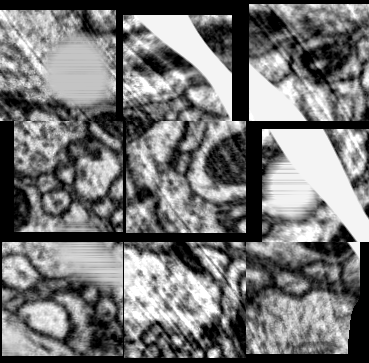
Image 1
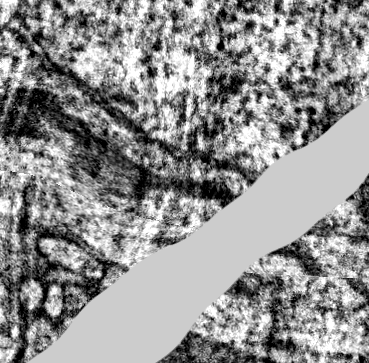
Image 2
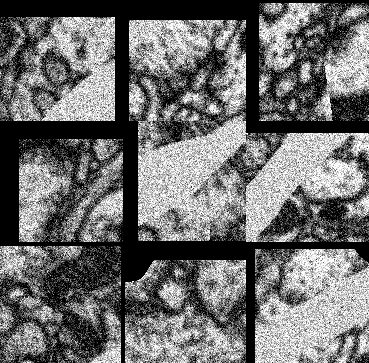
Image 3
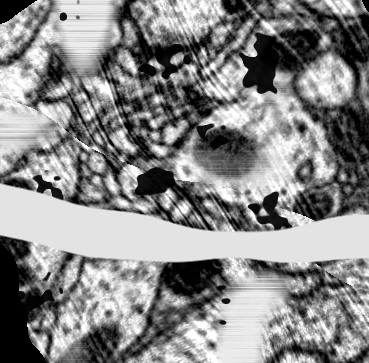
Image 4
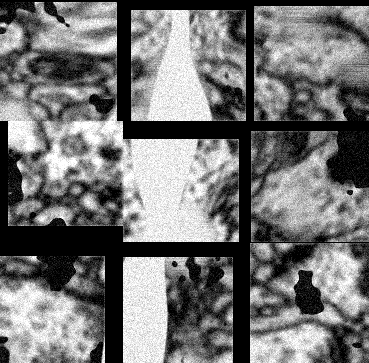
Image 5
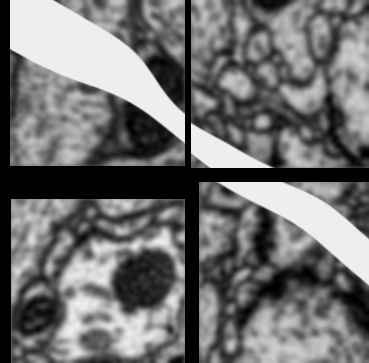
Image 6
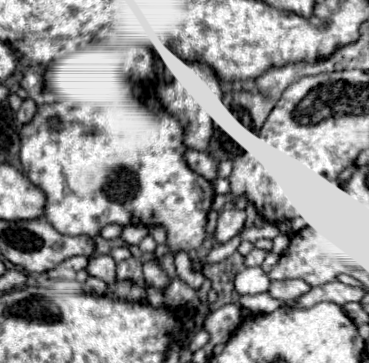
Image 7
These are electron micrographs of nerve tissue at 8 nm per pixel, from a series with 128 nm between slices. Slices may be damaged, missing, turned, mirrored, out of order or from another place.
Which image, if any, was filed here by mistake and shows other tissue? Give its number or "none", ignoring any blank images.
2

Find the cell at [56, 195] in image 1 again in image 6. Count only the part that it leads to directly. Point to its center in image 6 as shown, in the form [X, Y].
[257, 48]

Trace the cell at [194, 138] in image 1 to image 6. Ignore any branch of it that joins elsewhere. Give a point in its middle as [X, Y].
[126, 227]

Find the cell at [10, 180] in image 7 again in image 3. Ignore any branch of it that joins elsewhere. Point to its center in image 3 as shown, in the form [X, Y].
[325, 178]

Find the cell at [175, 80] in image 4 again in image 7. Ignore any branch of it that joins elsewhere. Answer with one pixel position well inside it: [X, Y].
[100, 267]

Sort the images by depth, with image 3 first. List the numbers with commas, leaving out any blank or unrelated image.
3, 5, 7, 4, 6, 1

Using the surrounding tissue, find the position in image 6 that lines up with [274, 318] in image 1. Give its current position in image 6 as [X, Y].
[271, 347]

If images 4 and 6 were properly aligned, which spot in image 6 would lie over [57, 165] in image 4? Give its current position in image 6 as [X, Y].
[296, 35]

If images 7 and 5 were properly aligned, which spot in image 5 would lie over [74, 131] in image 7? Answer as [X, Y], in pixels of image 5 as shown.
[64, 109]

